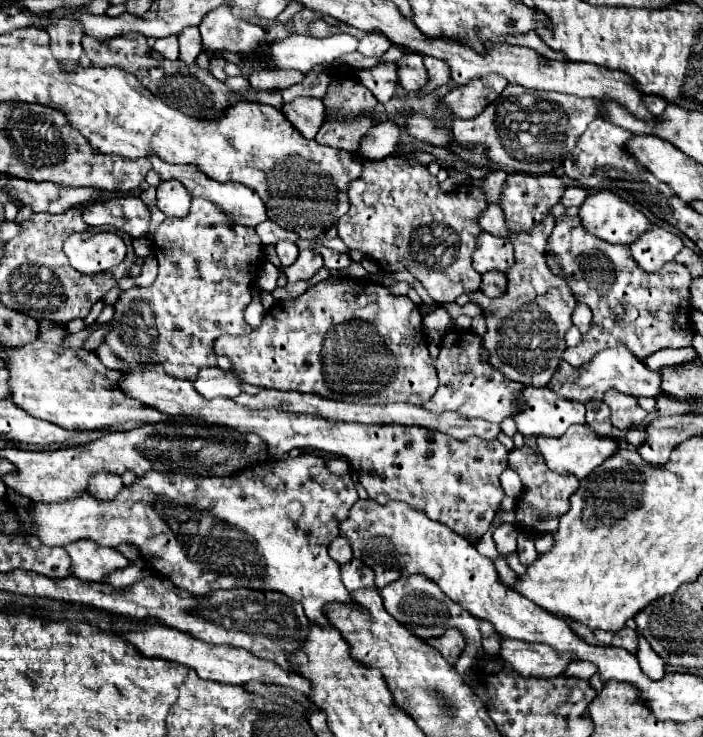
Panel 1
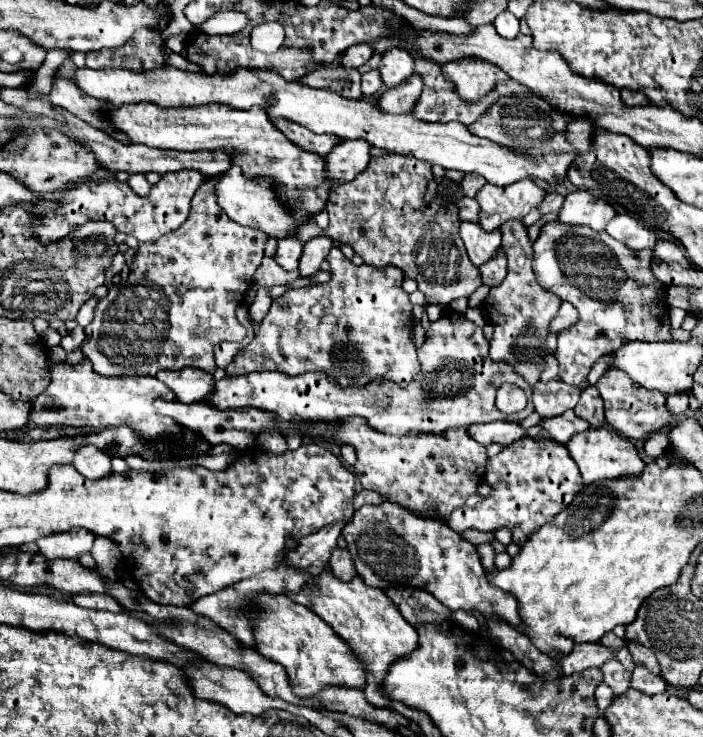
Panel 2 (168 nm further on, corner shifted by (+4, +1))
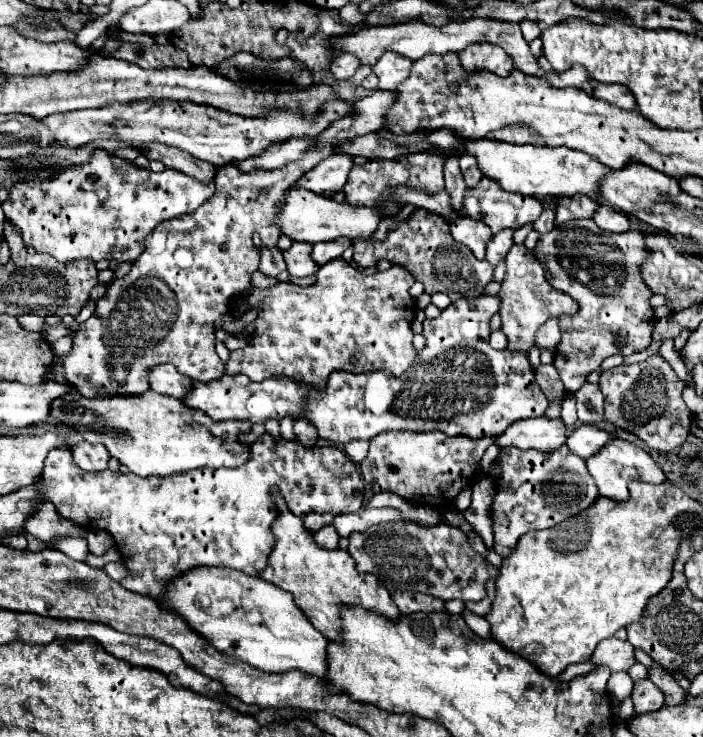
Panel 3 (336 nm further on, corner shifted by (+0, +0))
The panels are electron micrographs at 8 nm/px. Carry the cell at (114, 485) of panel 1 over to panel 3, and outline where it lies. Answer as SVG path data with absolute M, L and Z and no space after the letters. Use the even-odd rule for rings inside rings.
M83 440L77 446L73 446L71 452L73 452L77 466L87 470L87 472L99 472L99 470L107 468L109 452L103 444L89 444Z

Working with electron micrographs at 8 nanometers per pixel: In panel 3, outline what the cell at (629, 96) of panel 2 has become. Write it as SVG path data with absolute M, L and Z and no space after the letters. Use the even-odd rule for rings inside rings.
M597 84L593 96L599 100L605 100L617 108L623 108L623 110L635 110L637 108L633 94L623 84Z

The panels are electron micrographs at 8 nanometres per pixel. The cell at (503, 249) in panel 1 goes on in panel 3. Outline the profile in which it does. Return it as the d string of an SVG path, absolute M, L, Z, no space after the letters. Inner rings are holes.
M467 216L449 220L449 232L459 244L465 244L477 260L485 260L485 246L491 240L491 232L481 220L469 220Z

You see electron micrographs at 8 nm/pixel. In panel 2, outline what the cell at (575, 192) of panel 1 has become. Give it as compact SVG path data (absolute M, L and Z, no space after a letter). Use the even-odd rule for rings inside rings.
M553 191L553 193L547 193L547 197L543 199L543 203L539 205L539 211L541 213L551 213L551 211L561 211L563 207L563 201L565 201L565 195Z

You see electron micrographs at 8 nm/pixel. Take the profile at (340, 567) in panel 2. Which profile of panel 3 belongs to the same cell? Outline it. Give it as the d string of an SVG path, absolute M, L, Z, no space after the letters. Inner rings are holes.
M327 524L325 528L319 528L317 532L313 532L313 538L315 538L317 546L327 548L327 550L335 550L335 548L337 548L339 534L337 534L337 530L333 528L333 524Z

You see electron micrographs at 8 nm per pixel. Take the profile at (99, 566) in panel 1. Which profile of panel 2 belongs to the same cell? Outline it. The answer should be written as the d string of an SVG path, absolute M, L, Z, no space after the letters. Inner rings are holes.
M73 529L67 533L51 535L45 539L39 539L39 551L47 559L79 559L79 555L89 553L93 547L95 535L85 529Z

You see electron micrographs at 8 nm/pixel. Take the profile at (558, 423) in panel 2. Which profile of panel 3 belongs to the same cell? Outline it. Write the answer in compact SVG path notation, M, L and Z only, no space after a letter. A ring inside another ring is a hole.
M581 424L567 440L567 448L571 452L575 452L577 456L581 456L583 460L587 460L589 456L595 456L605 444L609 444L609 440L613 440L613 436L605 430L601 430L599 426L589 426L589 424Z

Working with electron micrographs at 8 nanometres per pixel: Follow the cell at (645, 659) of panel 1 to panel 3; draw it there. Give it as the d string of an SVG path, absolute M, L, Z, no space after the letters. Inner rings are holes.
M651 680L635 682L631 700L635 704L637 714L647 714L647 712L655 712L657 708L663 708L663 694Z

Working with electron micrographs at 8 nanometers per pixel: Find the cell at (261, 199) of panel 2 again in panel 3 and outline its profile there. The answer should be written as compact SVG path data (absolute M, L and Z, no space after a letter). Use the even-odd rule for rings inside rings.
M289 188L285 192L285 208L277 218L277 226L291 240L319 244L335 240L339 236L347 236L349 240L369 240L383 218L385 216L381 216L381 212L373 208L359 208L347 202L335 202L333 198L317 196L303 188Z

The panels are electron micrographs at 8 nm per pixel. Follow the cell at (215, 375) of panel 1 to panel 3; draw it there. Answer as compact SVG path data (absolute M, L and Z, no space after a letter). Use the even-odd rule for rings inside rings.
M159 364L149 372L149 386L159 394L183 398L191 390L191 380L179 374L173 364Z

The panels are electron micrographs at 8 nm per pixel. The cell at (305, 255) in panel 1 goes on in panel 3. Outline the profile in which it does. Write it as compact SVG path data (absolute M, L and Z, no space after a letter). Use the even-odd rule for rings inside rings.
M333 240L333 242L321 242L321 244L315 244L313 246L313 260L323 266L327 264L329 260L335 260L335 258L341 258L341 254L351 246L351 240Z

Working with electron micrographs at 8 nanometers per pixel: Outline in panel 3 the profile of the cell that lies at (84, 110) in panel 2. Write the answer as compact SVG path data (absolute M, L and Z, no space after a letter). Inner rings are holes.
M373 90L371 96L355 102L357 116L347 116L343 120L333 122L325 132L317 136L317 144L309 148L299 160L287 162L283 168L275 168L275 170L241 172L237 166L225 166L215 170L213 164L201 162L179 148L171 148L165 144L145 146L147 148L145 156L149 160L159 160L167 168L177 168L179 172L185 172L187 176L193 176L195 180L201 180L201 182L215 178L217 190L195 212L185 216L175 216L171 220L165 220L165 224L159 224L151 232L149 240L145 242L145 252L133 262L129 274L109 284L105 296L97 300L93 316L79 326L71 352L67 356L55 356L55 362L63 366L63 374L67 382L71 382L75 390L85 398L139 396L141 392L149 388L149 382L147 382L149 368L155 364L165 364L165 362L173 364L181 374L189 376L191 380L209 382L209 380L221 378L225 372L223 372L223 362L215 352L213 330L215 330L215 322L229 312L231 300L241 298L251 288L251 272L255 272L259 266L259 248L253 246L253 234L257 232L261 236L263 246L269 246L269 248L275 246L281 236L281 232L277 232L275 218L277 218L277 212L281 212L281 204L285 204L285 198L283 198L285 188L293 186L305 172L309 172L313 166L325 160L325 156L335 154L335 148L339 144L369 132L379 132L383 128L383 114L391 108L393 100L395 100L393 92ZM155 280L161 280L161 284L167 286L165 294L161 292L161 288L153 286L157 284Z

